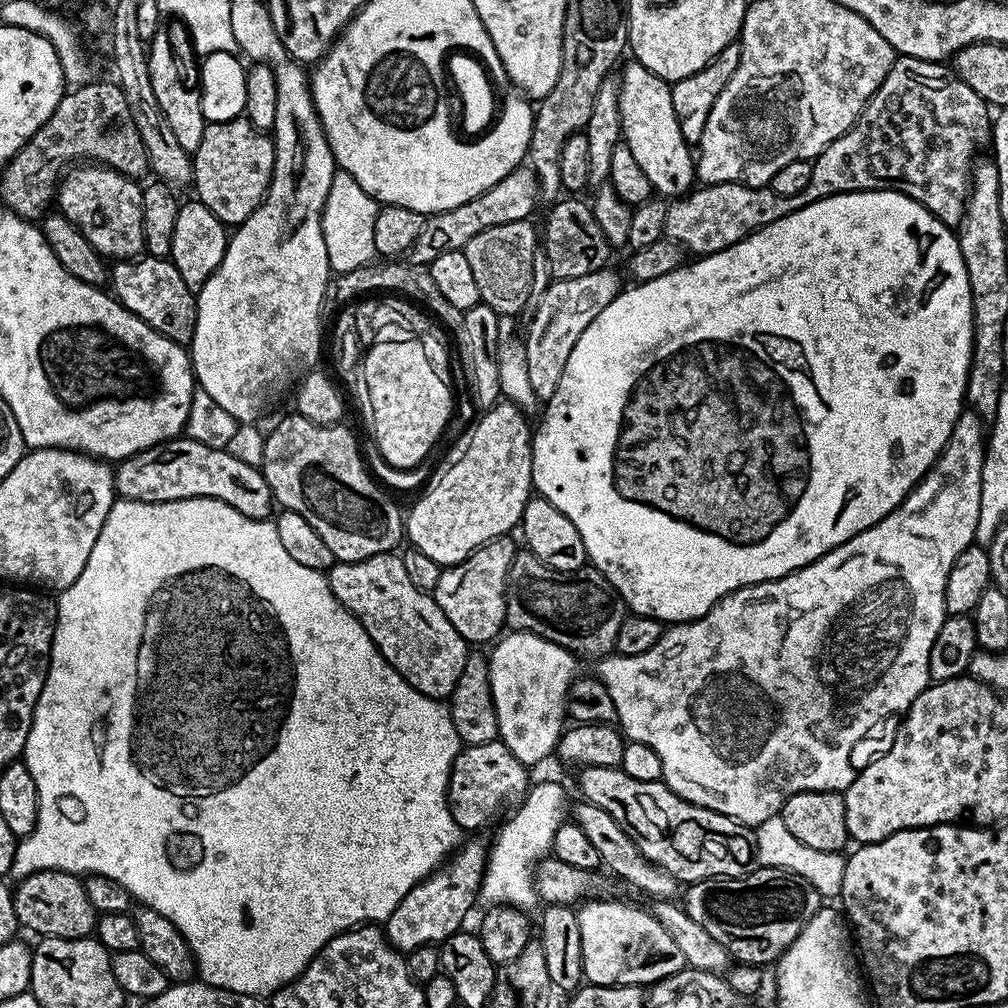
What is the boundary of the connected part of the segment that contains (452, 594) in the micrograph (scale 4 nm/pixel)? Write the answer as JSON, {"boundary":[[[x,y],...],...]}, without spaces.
{"boundary":[[[507,535],[492,540],[476,548],[462,562],[447,565],[440,573],[434,593],[438,606],[442,614],[450,618],[450,626],[454,626],[454,630],[458,630],[458,634],[462,634],[469,645],[487,645],[495,641],[505,627],[508,615],[508,571],[518,551],[518,545],[512,539],[511,535]]]}

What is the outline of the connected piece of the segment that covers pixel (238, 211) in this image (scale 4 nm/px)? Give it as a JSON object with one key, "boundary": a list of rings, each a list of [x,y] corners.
{"boundary":[[[247,118],[209,123],[202,134],[202,146],[192,156],[192,178],[199,203],[205,204],[225,226],[243,224],[268,193],[275,161],[273,137]]]}

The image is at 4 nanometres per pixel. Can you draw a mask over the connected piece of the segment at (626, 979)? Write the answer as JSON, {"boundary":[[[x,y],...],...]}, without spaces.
{"boundary":[[[592,898],[579,905],[576,917],[578,930],[582,930],[582,966],[584,980],[589,984],[638,984],[651,986],[657,980],[686,966],[682,950],[647,907],[627,904],[624,900]]]}

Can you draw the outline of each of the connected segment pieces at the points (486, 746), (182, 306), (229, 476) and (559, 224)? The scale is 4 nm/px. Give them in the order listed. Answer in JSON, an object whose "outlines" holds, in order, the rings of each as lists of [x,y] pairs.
{"outlines":[[[[497,738],[481,744],[470,744],[461,747],[460,753],[454,758],[450,778],[448,779],[448,805],[454,822],[465,833],[488,824],[504,808],[507,800],[515,796],[523,797],[530,787],[529,769],[502,741]]],[[[145,255],[131,262],[113,263],[110,268],[110,288],[126,310],[142,318],[142,322],[158,330],[158,334],[176,344],[191,345],[196,329],[194,289],[182,282],[182,274],[178,274],[171,259]]],[[[177,438],[155,444],[119,461],[114,475],[116,494],[121,500],[157,504],[206,498],[222,502],[251,520],[269,519],[274,512],[272,491],[259,467],[247,465],[225,449],[211,449],[202,441]]],[[[580,198],[557,199],[551,205],[548,217],[542,224],[542,260],[548,263],[549,277],[552,280],[566,278],[582,278],[582,274],[596,272],[609,263],[610,245],[606,242],[606,234],[594,218],[591,207],[583,204]]]]}

